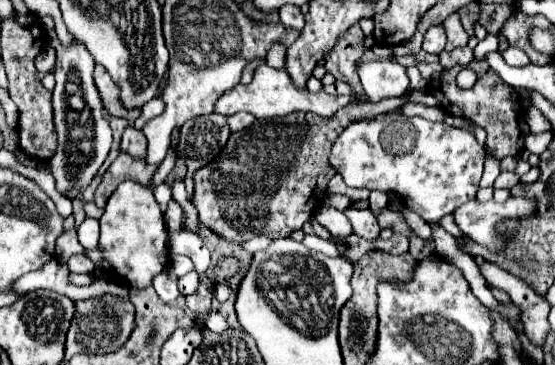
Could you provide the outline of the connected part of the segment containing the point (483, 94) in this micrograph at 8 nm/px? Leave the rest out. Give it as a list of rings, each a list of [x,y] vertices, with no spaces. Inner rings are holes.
[[[471,62],[467,66],[455,66],[455,68],[443,70],[441,76],[429,84],[429,92],[441,102],[441,108],[447,114],[451,112],[453,116],[461,116],[465,120],[475,122],[477,126],[483,126],[487,132],[487,148],[493,152],[495,158],[517,156],[523,150],[523,140],[525,140],[525,134],[529,132],[529,128],[525,126],[525,132],[521,128],[523,108],[519,104],[519,94],[515,92],[515,88],[507,86],[499,78],[499,74],[493,68],[489,68],[487,62]],[[463,68],[471,68],[477,72],[477,82],[469,90],[459,88],[455,82],[455,76]]]

